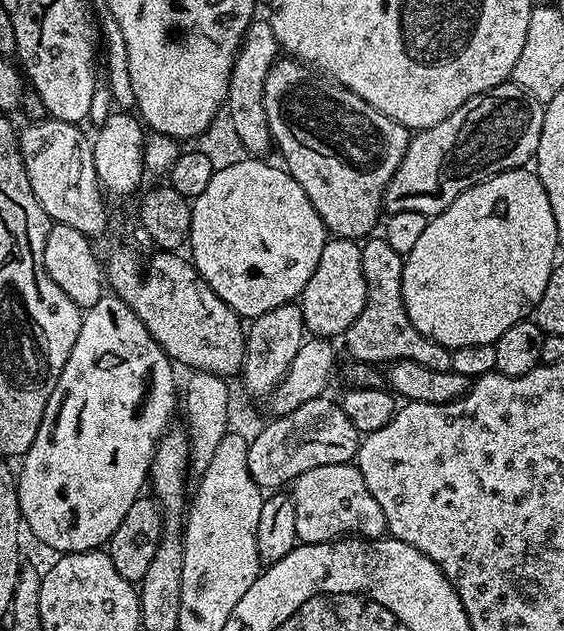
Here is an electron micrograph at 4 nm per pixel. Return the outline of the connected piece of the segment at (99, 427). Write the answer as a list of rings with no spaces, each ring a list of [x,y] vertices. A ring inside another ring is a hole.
[[[113,292],[103,293],[102,299],[83,313],[80,336],[76,336],[76,344],[72,344],[72,352],[68,352],[68,364],[64,364],[64,372],[60,372],[60,380],[56,380],[56,388],[52,388],[52,396],[48,396],[48,408],[44,408],[44,416],[40,420],[40,432],[36,432],[36,440],[32,440],[32,448],[28,448],[28,452],[21,455],[22,471],[19,469],[16,474],[18,513],[20,518],[32,528],[32,532],[40,542],[56,550],[59,555],[97,550],[109,543],[116,528],[120,528],[120,523],[124,521],[128,508],[132,508],[137,498],[143,497],[148,486],[150,465],[158,441],[171,429],[170,417],[174,414],[174,405],[177,402],[179,405],[180,402],[180,382],[174,379],[174,370],[176,371],[175,363],[171,362],[164,348],[160,348],[160,344],[152,340],[148,328],[140,324],[140,316],[136,316],[136,312],[132,312],[132,308],[128,308],[128,304],[124,304],[124,300],[120,300]]]

